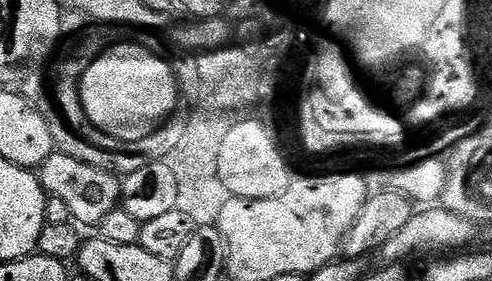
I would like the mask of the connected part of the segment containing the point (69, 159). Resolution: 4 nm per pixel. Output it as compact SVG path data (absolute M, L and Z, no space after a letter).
M53 152L47 160L38 167L38 177L40 183L44 185L44 193L49 198L57 198L66 203L66 208L70 208L72 218L81 227L99 227L101 220L110 212L118 209L122 202L122 182L115 178L108 170L103 170L100 166L91 166L88 162L83 162L80 158L75 158L72 154L60 154Z

